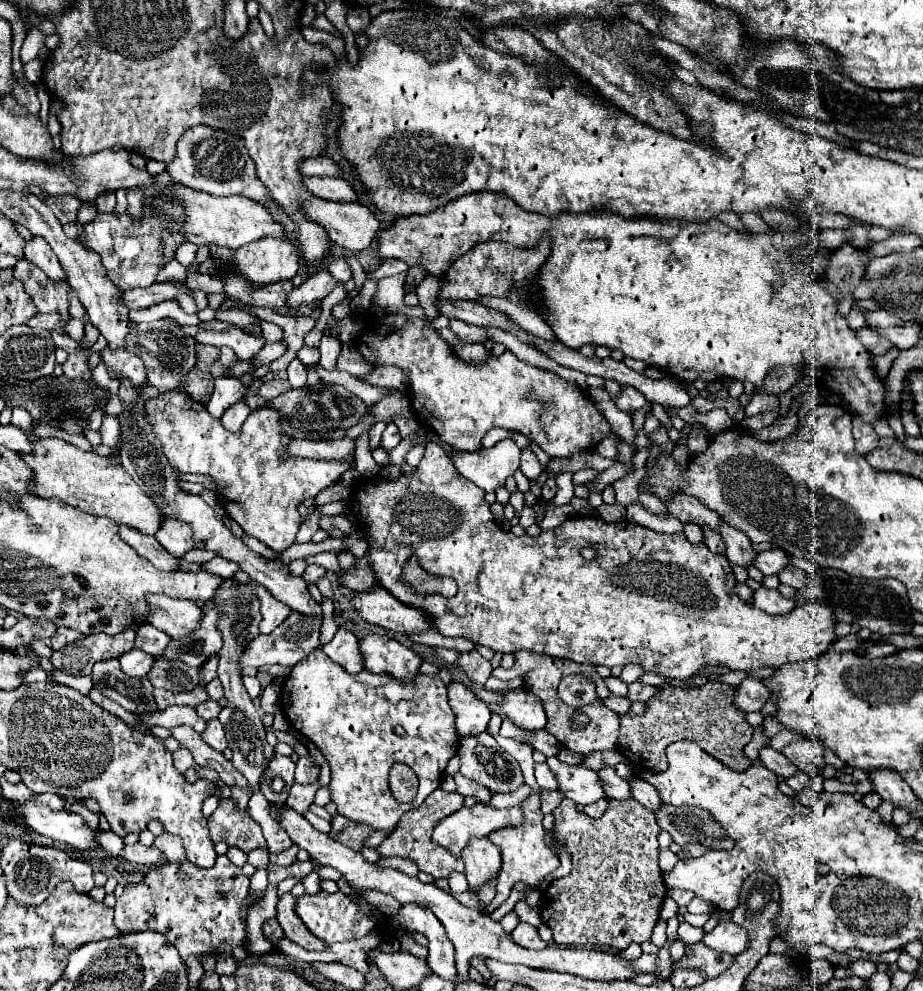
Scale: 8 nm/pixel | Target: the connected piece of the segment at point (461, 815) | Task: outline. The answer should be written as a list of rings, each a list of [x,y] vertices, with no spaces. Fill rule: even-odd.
[[[476,803],[474,807],[462,807],[460,811],[452,813],[448,817],[450,825],[438,823],[432,831],[432,839],[450,853],[460,855],[472,837],[486,837],[498,827],[518,823],[518,819],[522,819],[520,807],[494,809],[484,803]]]

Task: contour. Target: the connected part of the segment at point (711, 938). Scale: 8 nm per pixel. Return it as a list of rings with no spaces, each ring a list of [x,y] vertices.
[[[732,919],[720,921],[710,933],[704,933],[702,943],[714,951],[736,955],[736,951],[744,951],[746,943],[746,929],[738,927]]]

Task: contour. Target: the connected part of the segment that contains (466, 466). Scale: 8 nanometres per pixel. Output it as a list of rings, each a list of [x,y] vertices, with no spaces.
[[[504,439],[490,449],[452,451],[448,457],[464,479],[470,479],[484,491],[494,491],[520,467],[520,449],[512,439]]]

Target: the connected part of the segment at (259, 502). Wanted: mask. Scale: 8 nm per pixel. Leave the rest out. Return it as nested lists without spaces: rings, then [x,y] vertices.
[[[172,391],[170,395],[162,393],[156,399],[148,399],[146,413],[154,419],[154,431],[158,431],[158,439],[162,439],[162,449],[170,463],[182,473],[200,473],[216,479],[216,497],[226,513],[244,533],[256,537],[276,553],[294,543],[300,529],[298,505],[334,485],[342,473],[354,467],[348,459],[314,461],[286,457],[284,449],[290,437],[282,435],[282,413],[274,409],[260,407],[252,411],[238,435],[226,431],[202,403],[196,403],[184,391]]]

